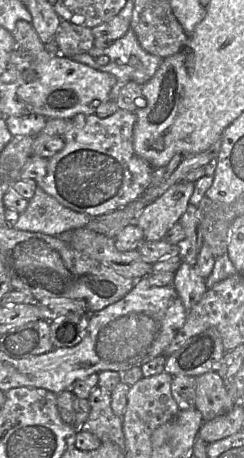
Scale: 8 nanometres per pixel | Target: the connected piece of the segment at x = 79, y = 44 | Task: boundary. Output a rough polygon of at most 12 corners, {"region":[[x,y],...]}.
{"region":[[62,21],[59,54],[71,58],[94,47],[92,28]]}

